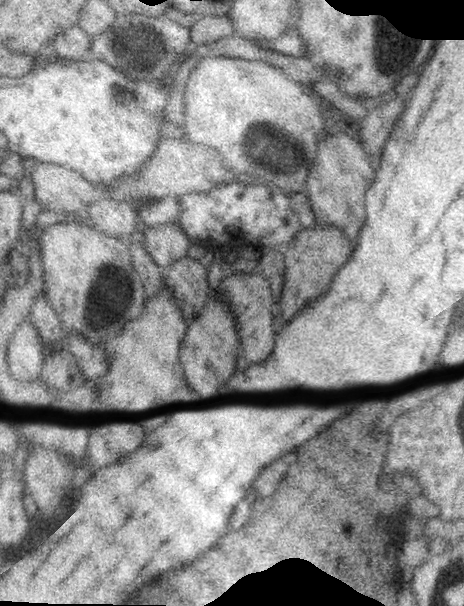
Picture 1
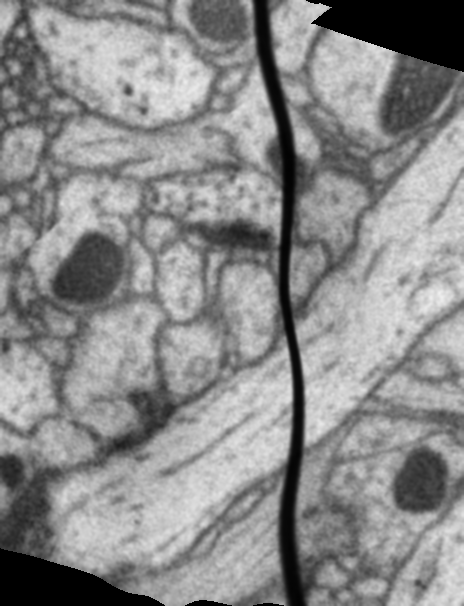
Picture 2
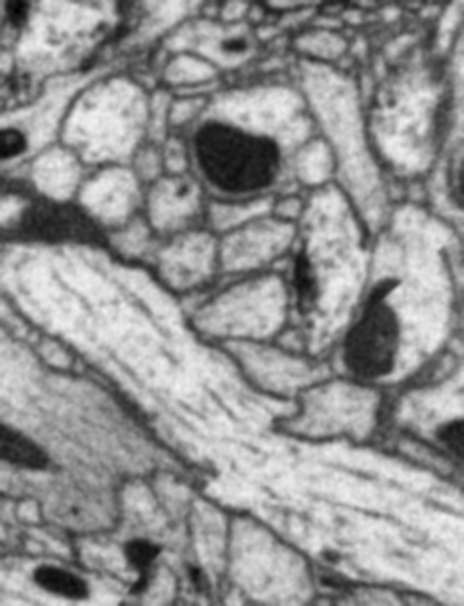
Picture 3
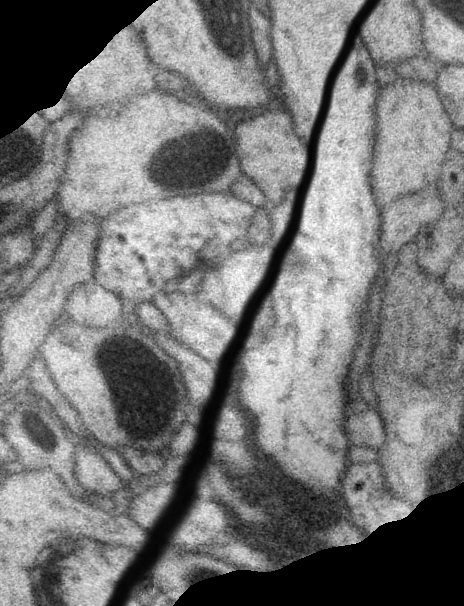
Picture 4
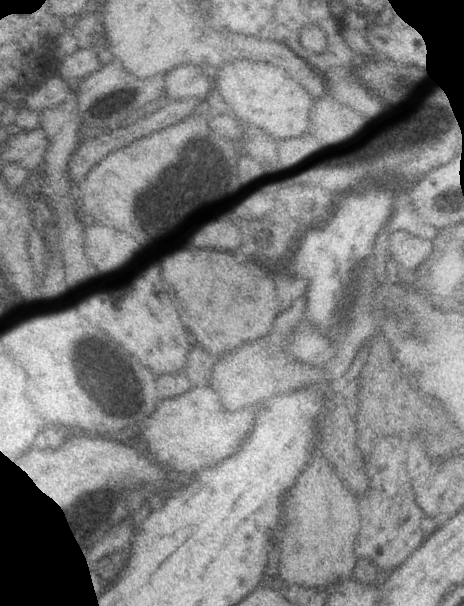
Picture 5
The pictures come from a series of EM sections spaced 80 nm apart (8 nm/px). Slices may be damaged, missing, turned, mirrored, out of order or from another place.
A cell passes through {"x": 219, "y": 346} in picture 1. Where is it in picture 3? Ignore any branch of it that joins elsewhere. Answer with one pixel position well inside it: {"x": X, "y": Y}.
{"x": 189, "y": 263}

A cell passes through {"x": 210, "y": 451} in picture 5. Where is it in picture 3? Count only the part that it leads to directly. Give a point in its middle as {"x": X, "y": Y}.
{"x": 335, "y": 408}

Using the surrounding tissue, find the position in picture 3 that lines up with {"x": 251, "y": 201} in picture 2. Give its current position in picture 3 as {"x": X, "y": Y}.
{"x": 338, "y": 284}

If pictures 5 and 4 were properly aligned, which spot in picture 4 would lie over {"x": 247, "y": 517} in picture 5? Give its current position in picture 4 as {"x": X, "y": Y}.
{"x": 334, "y": 123}

